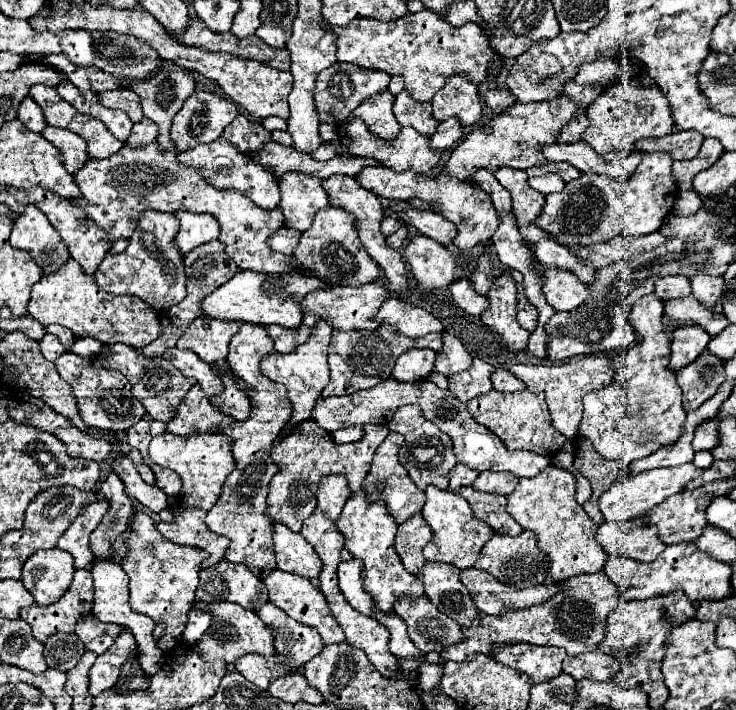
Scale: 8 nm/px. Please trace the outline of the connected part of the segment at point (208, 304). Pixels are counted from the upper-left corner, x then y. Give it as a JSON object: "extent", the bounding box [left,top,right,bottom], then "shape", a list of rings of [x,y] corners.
{"extent":[201,270,327,328],"shape":[[[251,270],[237,272],[229,282],[219,286],[215,292],[201,300],[203,316],[215,320],[237,320],[237,322],[253,322],[253,324],[279,324],[285,328],[297,328],[301,324],[301,298],[311,290],[327,286],[319,278],[307,272],[299,274],[259,274]]]}

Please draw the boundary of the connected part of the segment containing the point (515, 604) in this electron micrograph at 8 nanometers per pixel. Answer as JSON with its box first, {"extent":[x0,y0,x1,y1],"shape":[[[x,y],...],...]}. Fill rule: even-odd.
{"extent":[461,568,563,614],"shape":[[[477,568],[461,570],[461,582],[483,614],[505,614],[509,610],[543,604],[563,588],[561,582],[545,582],[531,588],[511,588]]]}

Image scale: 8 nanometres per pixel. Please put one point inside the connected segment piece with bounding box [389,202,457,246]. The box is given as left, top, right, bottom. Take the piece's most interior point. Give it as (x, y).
(431, 224)

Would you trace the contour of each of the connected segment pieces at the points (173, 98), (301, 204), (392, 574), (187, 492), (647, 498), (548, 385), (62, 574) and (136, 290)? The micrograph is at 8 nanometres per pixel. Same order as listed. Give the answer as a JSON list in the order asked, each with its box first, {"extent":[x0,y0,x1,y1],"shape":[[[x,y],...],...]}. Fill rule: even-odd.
[{"extent":[131,60,195,150],"shape":[[[161,60],[161,72],[155,72],[149,80],[133,80],[131,90],[139,94],[141,98],[141,106],[143,106],[143,114],[153,120],[159,126],[159,136],[157,136],[157,144],[161,150],[175,150],[175,144],[171,140],[171,122],[173,116],[181,110],[183,102],[191,96],[191,92],[195,90],[195,78],[193,72],[173,64],[171,60]]]},{"extent":[279,172,329,232],"shape":[[[289,172],[279,182],[281,204],[285,226],[297,232],[309,230],[317,210],[329,206],[327,194],[321,188],[321,180],[309,174]]]},{"extent":[337,492,423,614],"shape":[[[355,492],[349,496],[349,500],[343,506],[341,518],[337,520],[339,532],[345,536],[345,548],[355,556],[361,558],[365,564],[365,582],[363,588],[365,592],[373,598],[375,610],[383,614],[393,614],[393,606],[401,598],[419,598],[423,596],[423,584],[409,574],[395,548],[393,548],[393,538],[397,532],[397,524],[393,516],[389,516],[387,508],[383,502],[365,502],[363,492]]]},{"extent":[149,434,235,510],"shape":[[[159,434],[159,436],[153,436],[153,440],[149,444],[149,456],[159,466],[171,468],[181,476],[181,480],[183,480],[183,488],[179,492],[181,508],[209,510],[221,494],[221,486],[223,486],[225,478],[235,470],[235,460],[233,460],[233,454],[231,454],[231,440],[225,434],[199,434],[199,436],[187,436],[187,438],[175,436],[175,434]]]},{"extent":[599,464,703,522],"shape":[[[685,464],[685,466],[677,466],[677,468],[655,468],[653,472],[639,472],[637,476],[629,476],[625,480],[619,480],[619,482],[615,482],[615,486],[605,490],[599,498],[599,508],[605,516],[605,520],[627,522],[633,516],[637,516],[637,514],[653,508],[655,504],[663,502],[671,494],[683,490],[689,480],[693,480],[701,474],[703,474],[703,470],[695,468],[693,464]]]},{"extent":[509,356,613,440],"shape":[[[583,356],[583,358],[575,358],[569,360],[565,364],[515,364],[509,368],[509,372],[513,372],[519,380],[525,382],[527,390],[531,392],[545,392],[547,394],[547,406],[549,406],[549,414],[553,420],[553,426],[567,436],[569,440],[577,434],[581,416],[583,416],[583,404],[581,398],[597,388],[603,388],[609,384],[609,380],[613,378],[613,370],[607,364],[605,356]]]},{"extent":[23,550,73,604],"shape":[[[37,550],[23,566],[23,584],[37,604],[53,604],[69,588],[73,580],[73,556],[67,552]]]},{"extent":[95,210,185,312],"shape":[[[145,210],[141,212],[137,232],[131,236],[129,246],[121,254],[107,254],[95,272],[97,284],[113,294],[133,294],[153,306],[157,312],[169,310],[173,304],[185,298],[185,272],[183,272],[183,256],[177,252],[173,240],[179,230],[179,220],[175,214]],[[147,238],[153,240],[149,246]]]}]

